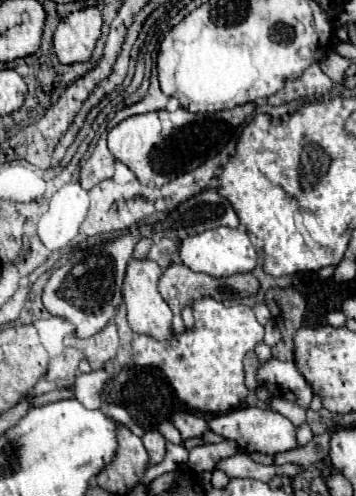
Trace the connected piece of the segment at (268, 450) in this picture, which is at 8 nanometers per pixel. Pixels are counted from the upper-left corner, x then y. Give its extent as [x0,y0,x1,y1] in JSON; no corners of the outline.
[209,407,297,455]

